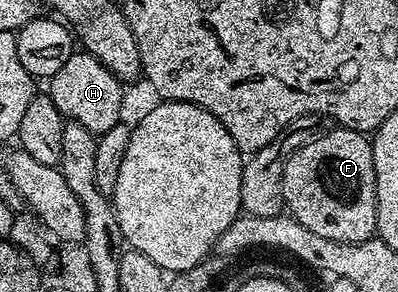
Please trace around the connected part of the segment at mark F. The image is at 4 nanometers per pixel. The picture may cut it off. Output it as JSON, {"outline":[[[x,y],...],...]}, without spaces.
{"outline":[[[331,127],[301,147],[285,163],[283,176],[283,204],[290,216],[300,221],[309,231],[334,241],[370,241],[376,236],[375,228],[375,168],[371,141],[364,134]]]}

